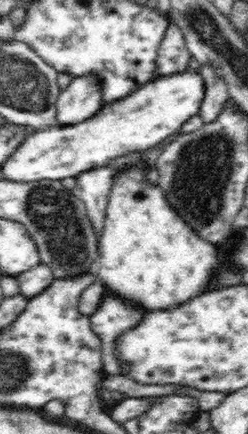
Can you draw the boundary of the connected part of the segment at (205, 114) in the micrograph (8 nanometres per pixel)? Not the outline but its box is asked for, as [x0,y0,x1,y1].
[197,65,230,124]

